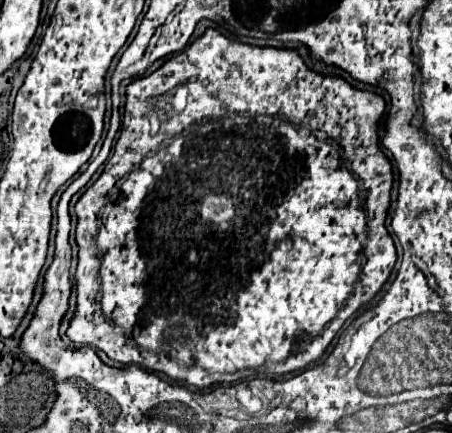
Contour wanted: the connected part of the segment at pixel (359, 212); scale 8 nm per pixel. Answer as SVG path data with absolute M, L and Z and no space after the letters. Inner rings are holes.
M214 27L206 29L206 33L190 43L188 49L168 59L154 73L162 75L150 74L140 78L144 79L148 95L156 95L150 97L152 136L157 134L161 125L157 108L162 107L157 98L165 93L179 91L184 92L178 94L182 94L182 98L185 95L186 102L186 88L177 88L180 84L186 84L189 88L187 126L182 135L174 137L158 151L152 151L152 145L132 143L132 139L138 137L132 133L140 133L138 129L130 129L130 135L126 135L126 139L130 137L130 143L120 145L118 137L114 155L104 163L102 175L78 199L78 309L66 331L68 339L102 349L112 361L124 365L134 363L148 371L162 371L175 382L195 390L208 389L218 383L234 383L252 375L252 371L240 369L265 365L261 367L262 373L284 375L314 365L324 355L334 335L342 329L344 321L376 297L396 263L394 239L384 225L390 207L394 173L388 157L378 145L378 123L386 109L384 97L374 91L360 91L338 75L322 75L310 69L296 49L248 45L222 35ZM278 113L284 113L297 126L303 123L320 125L324 133L330 133L330 137L344 147L350 165L342 155L342 147L338 147L326 135L320 135L322 139L318 139L312 131L298 129L290 121L270 121L266 117L258 117L278 116ZM356 175L360 177L362 189L366 191L364 207ZM366 215L370 231L368 245L364 249L366 261L362 263L362 243L366 243Z

